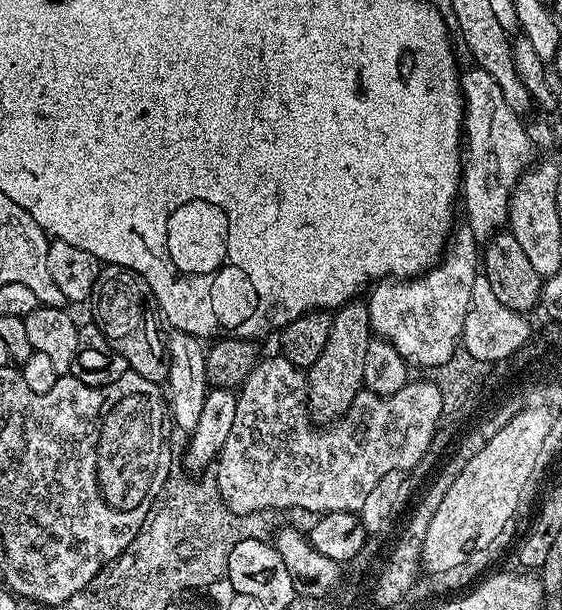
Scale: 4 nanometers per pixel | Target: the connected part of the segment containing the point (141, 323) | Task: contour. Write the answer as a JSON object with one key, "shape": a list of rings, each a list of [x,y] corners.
{"shape":[[[103,266],[94,286],[93,303],[93,322],[98,324],[104,337],[108,337],[108,345],[112,345],[112,349],[116,349],[116,353],[120,353],[124,361],[128,361],[130,370],[144,377],[144,381],[165,384],[170,372],[170,357],[164,331],[162,335],[158,328],[159,316],[156,314],[154,294],[148,281],[144,281],[140,273],[127,267]]]}

